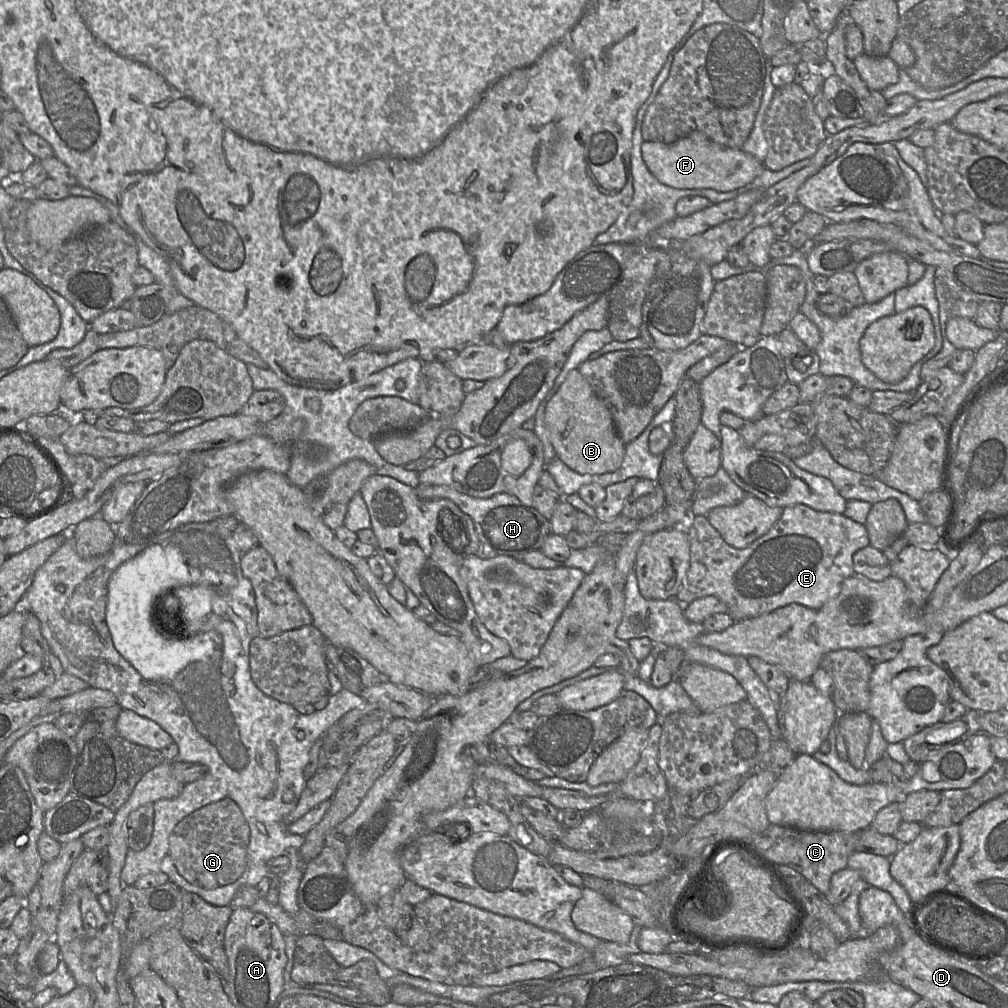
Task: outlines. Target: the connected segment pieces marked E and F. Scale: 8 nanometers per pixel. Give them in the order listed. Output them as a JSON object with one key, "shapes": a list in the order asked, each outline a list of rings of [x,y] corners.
{"shapes":[[[[803,504],[783,508],[780,519],[771,529],[744,549],[727,544],[706,515],[692,516],[682,528],[689,537],[690,565],[676,595],[677,600],[682,605],[688,605],[698,598],[715,596],[727,606],[727,613],[735,622],[755,618],[793,603],[811,609],[821,608],[839,594],[843,582],[854,574],[854,553],[869,545],[865,525],[843,514],[816,511]]],[[[693,131],[671,144],[643,140],[641,152],[650,173],[660,183],[677,189],[730,192],[748,185],[765,169],[765,165],[749,153],[716,144],[700,131]]]]}

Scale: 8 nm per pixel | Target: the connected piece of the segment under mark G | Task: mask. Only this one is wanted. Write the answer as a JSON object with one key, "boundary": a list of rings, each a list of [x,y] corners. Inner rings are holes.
{"boundary":[[[225,798],[184,817],[169,836],[168,854],[178,873],[189,883],[205,889],[231,884],[247,867],[250,830],[239,806]]]}

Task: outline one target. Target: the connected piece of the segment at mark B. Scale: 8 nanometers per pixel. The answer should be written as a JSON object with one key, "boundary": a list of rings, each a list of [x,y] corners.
{"boundary":[[[578,368],[568,373],[552,397],[547,397],[544,421],[556,457],[571,470],[579,474],[605,474],[621,467],[626,444],[616,430],[610,410]]]}

